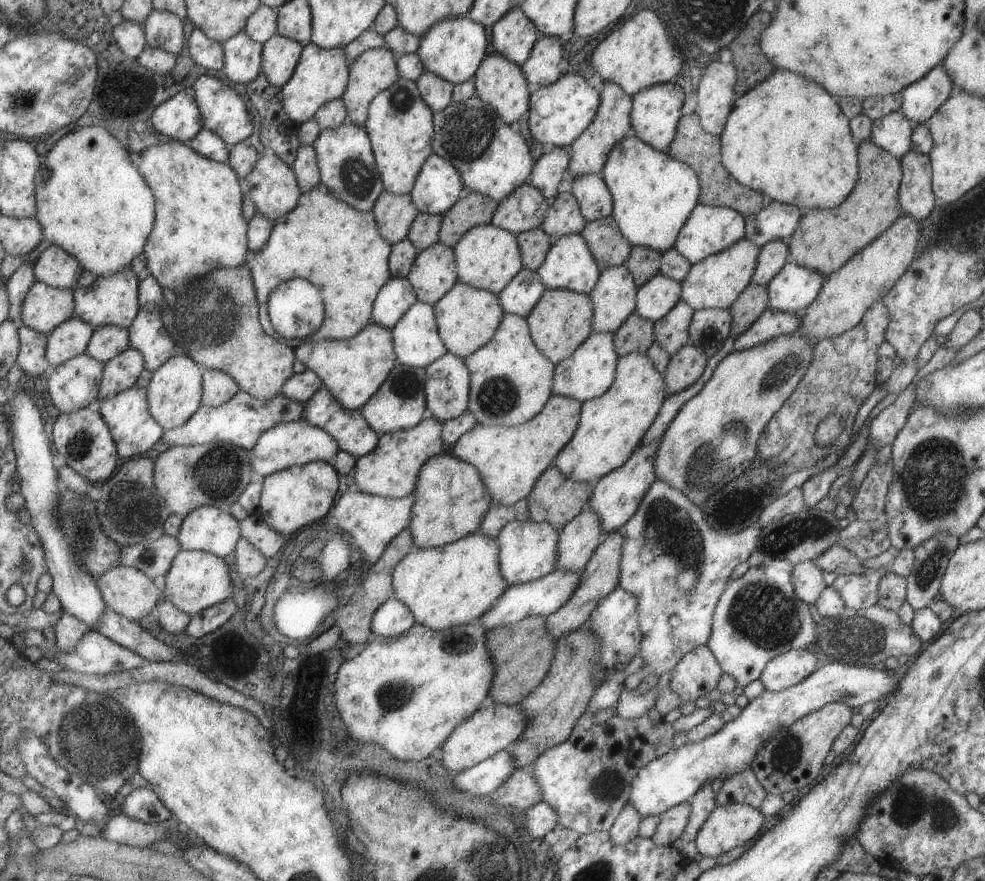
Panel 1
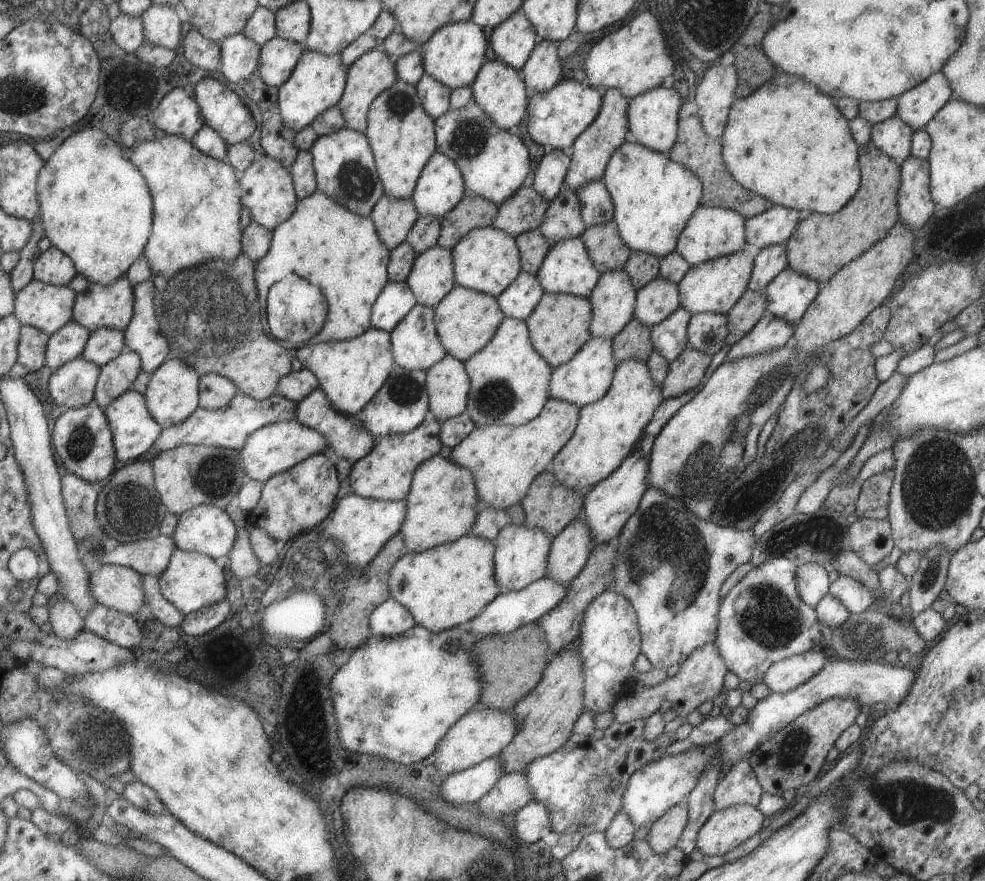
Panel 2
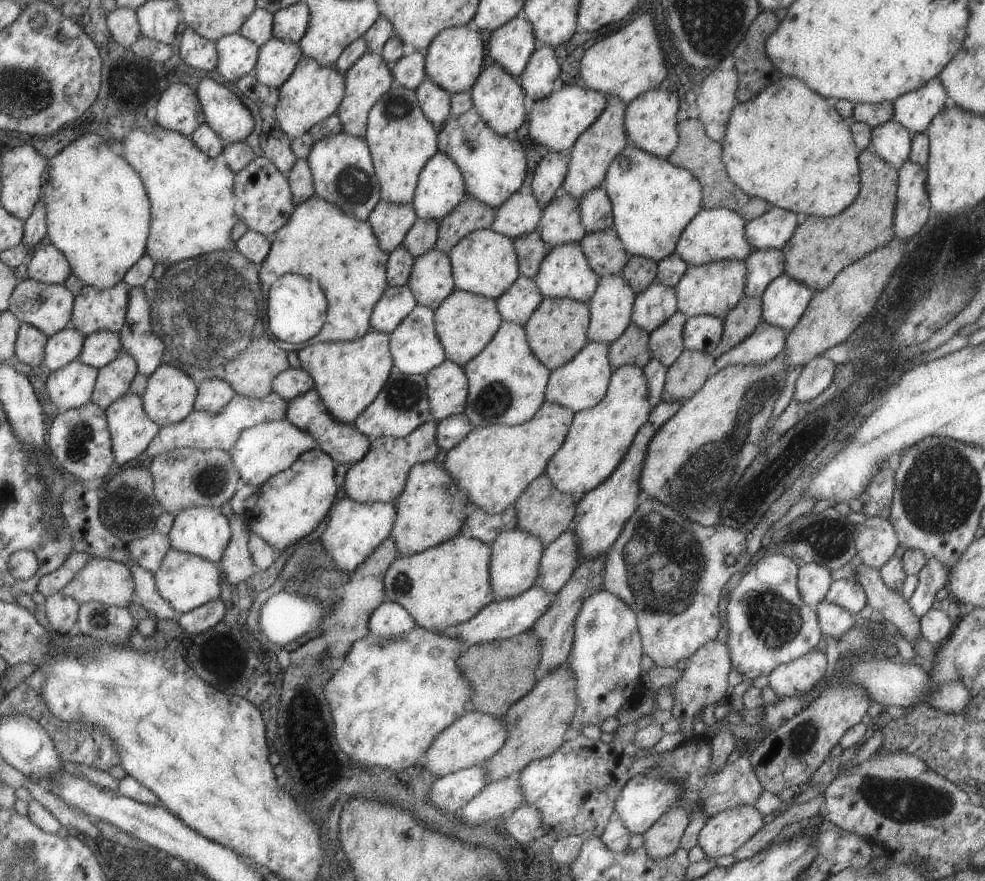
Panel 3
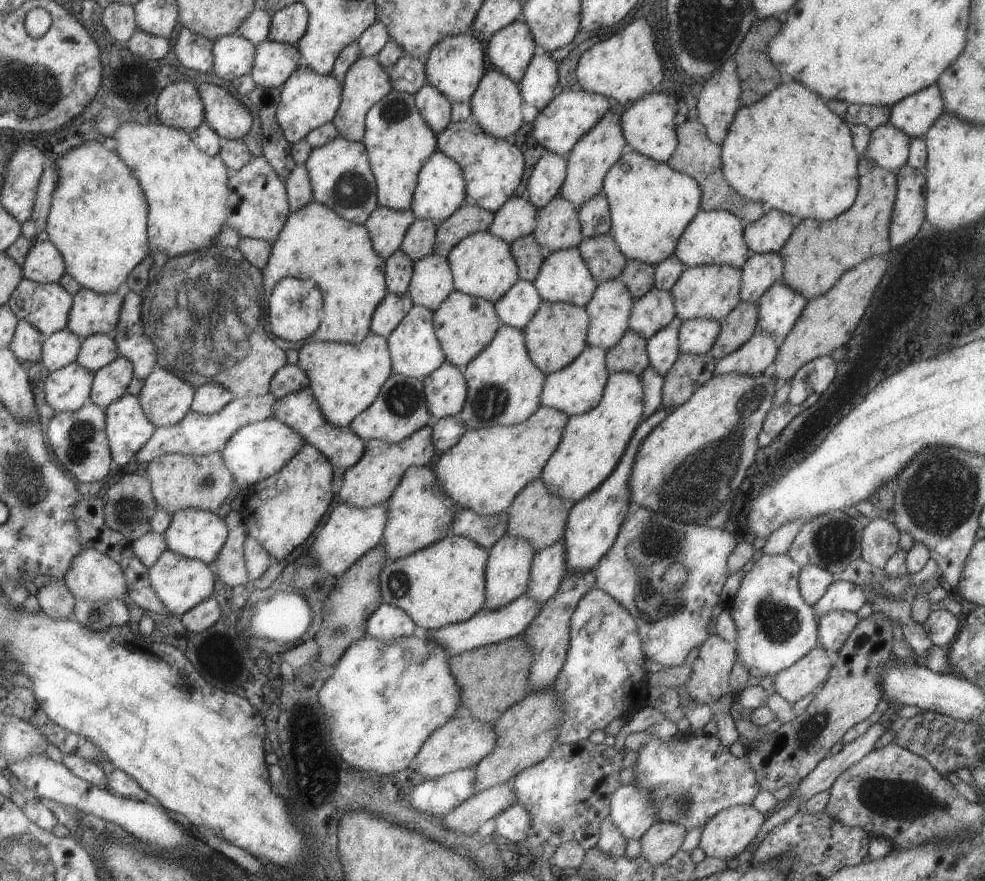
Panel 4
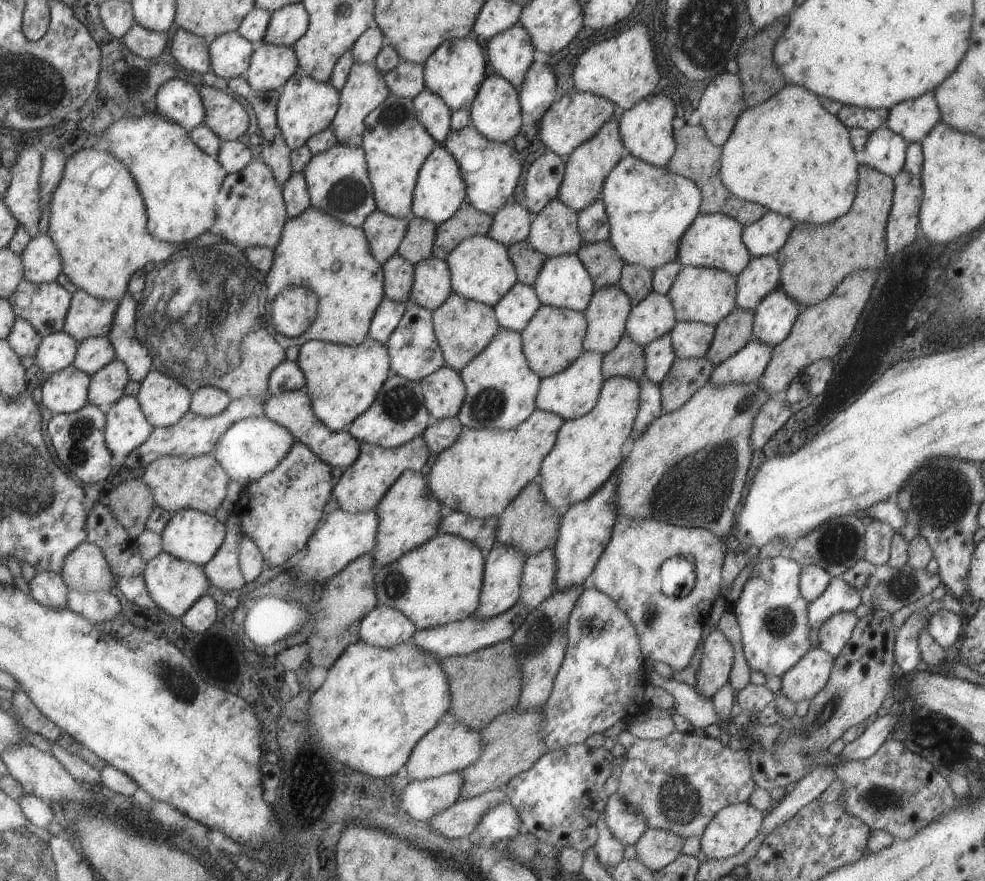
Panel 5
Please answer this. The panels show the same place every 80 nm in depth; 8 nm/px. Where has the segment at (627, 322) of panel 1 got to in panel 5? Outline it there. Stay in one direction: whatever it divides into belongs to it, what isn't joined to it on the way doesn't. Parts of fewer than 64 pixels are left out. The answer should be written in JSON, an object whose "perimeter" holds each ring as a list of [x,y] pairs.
{"perimeter":[[[627,334],[609,352],[602,355],[601,372],[604,380],[614,376],[639,381],[644,375],[644,347],[629,339]]]}

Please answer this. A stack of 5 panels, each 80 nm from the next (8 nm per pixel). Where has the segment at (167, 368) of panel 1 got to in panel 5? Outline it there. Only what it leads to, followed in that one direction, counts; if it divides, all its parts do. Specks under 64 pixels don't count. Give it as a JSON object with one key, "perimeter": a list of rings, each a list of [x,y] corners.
{"perimeter":[[[154,368],[143,377],[136,394],[139,408],[152,427],[168,427],[188,411],[190,389]]]}

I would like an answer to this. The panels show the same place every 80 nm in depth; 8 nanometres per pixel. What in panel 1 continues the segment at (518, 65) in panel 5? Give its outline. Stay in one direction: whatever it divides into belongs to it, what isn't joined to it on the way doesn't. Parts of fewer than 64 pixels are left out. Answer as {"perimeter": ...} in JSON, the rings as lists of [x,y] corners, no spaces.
{"perimeter":[[[517,5],[492,24],[491,44],[494,50],[519,66],[527,60],[538,37],[535,25]]]}

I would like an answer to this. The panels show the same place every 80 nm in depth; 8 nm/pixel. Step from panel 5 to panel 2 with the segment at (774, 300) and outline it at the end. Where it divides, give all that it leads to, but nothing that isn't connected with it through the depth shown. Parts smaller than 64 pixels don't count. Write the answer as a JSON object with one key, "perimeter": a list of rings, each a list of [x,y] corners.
{"perimeter":[[[787,266],[764,288],[765,313],[795,324],[817,296],[819,282]]]}

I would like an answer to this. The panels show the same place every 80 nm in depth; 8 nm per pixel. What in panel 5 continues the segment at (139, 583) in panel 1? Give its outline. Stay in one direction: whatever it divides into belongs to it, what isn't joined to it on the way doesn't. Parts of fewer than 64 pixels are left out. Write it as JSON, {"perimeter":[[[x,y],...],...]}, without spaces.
{"perimeter":[[[79,543],[65,558],[61,578],[69,589],[96,593],[109,591],[116,582],[97,545]]]}

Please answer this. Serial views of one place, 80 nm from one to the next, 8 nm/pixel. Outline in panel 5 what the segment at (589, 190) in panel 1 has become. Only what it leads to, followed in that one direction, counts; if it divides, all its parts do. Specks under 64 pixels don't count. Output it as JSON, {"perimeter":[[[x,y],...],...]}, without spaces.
{"perimeter":[[[600,198],[576,213],[577,228],[583,243],[601,242],[609,238],[610,226]]]}

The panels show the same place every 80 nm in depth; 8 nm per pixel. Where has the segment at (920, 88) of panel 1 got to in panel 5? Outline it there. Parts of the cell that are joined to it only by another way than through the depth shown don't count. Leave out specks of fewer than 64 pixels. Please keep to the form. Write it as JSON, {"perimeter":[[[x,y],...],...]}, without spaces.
{"perimeter":[[[931,90],[893,105],[884,124],[908,143],[919,143],[939,120],[940,112]]]}

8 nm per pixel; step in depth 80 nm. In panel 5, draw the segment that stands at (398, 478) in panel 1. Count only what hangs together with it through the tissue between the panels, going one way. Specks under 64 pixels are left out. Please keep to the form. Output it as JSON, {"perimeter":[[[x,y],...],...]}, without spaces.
{"perimeter":[[[421,435],[414,436],[409,442],[395,448],[360,443],[360,453],[357,460],[346,468],[337,484],[332,488],[338,507],[350,513],[375,510],[387,489],[399,478],[403,471],[419,472],[427,464],[429,452],[430,450]]]}

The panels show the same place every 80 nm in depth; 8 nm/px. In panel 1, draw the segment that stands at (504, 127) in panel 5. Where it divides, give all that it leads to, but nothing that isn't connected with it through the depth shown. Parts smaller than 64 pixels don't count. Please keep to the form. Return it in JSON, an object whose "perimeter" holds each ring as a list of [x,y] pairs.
{"perimeter":[[[499,53],[486,54],[477,67],[473,76],[475,85],[475,94],[497,115],[500,119],[507,123],[515,122],[529,110],[529,97],[532,89],[529,87],[525,76],[518,64],[512,63],[508,58],[505,58]]]}

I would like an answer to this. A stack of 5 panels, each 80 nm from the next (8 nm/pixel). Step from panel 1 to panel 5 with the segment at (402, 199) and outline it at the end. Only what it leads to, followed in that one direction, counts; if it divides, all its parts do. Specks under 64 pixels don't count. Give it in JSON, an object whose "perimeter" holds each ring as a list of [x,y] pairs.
{"perimeter":[[[379,209],[370,212],[360,226],[366,236],[371,256],[382,265],[396,253],[411,218],[395,218]]]}

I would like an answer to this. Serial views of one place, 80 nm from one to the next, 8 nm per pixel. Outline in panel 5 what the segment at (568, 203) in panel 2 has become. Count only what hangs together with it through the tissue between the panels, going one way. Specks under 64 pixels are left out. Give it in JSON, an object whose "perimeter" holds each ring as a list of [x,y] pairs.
{"perimeter":[[[558,198],[551,199],[538,214],[533,216],[526,239],[537,252],[546,258],[576,253],[583,243],[577,228],[577,217],[578,214]]]}

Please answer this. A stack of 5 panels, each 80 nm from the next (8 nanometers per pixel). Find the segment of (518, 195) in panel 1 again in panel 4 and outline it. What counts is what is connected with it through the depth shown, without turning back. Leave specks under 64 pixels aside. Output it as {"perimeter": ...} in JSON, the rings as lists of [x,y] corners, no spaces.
{"perimeter":[[[513,195],[494,212],[488,231],[510,244],[516,238],[532,232],[536,223],[536,212],[537,208],[527,197]]]}

